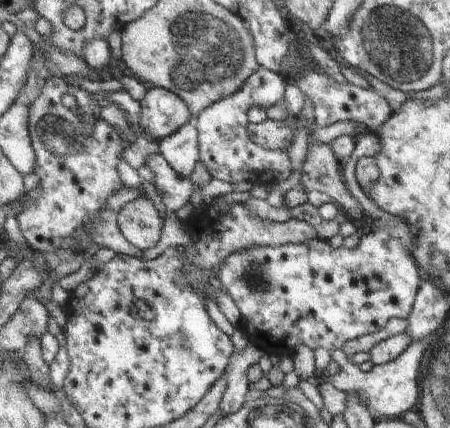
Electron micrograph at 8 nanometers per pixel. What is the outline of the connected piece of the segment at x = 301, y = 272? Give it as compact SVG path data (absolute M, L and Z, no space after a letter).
M370 133L359 136L348 160L341 167L341 179L347 195L355 198L363 214L371 217L375 226L367 235L360 236L356 248L331 248L327 241L310 239L298 244L251 246L229 254L217 270L216 278L239 311L238 327L247 340L263 354L281 356L299 344L311 351L323 348L329 352L341 349L348 340L380 330L392 317L405 319L411 311L421 282L410 252L404 246L412 244L414 237L398 218L381 211L359 189L355 180L355 164L362 157L373 157L379 150L377 139Z

